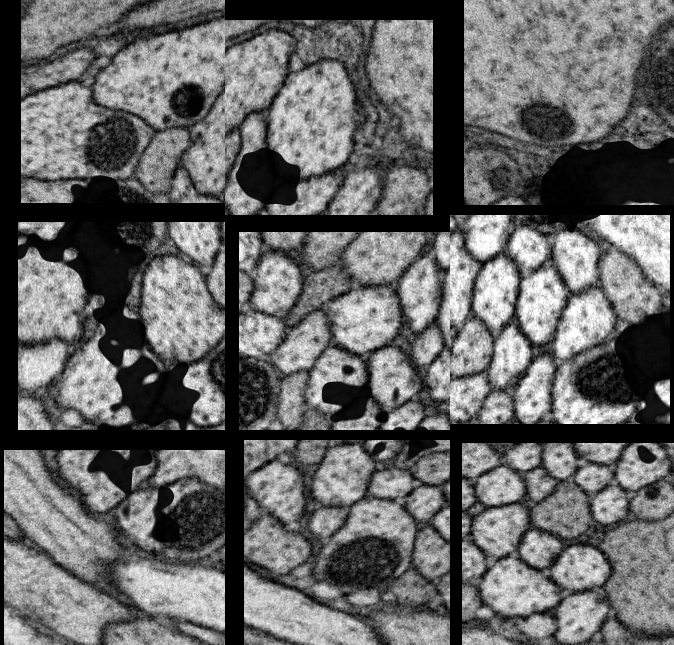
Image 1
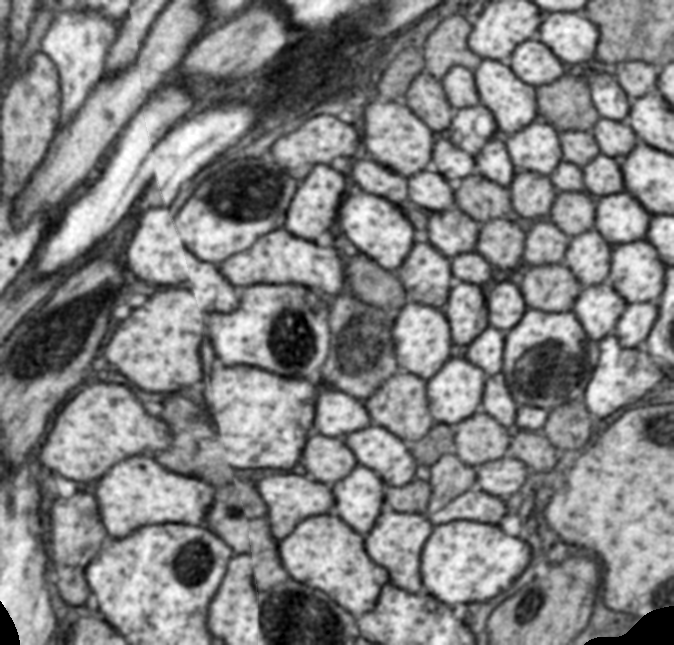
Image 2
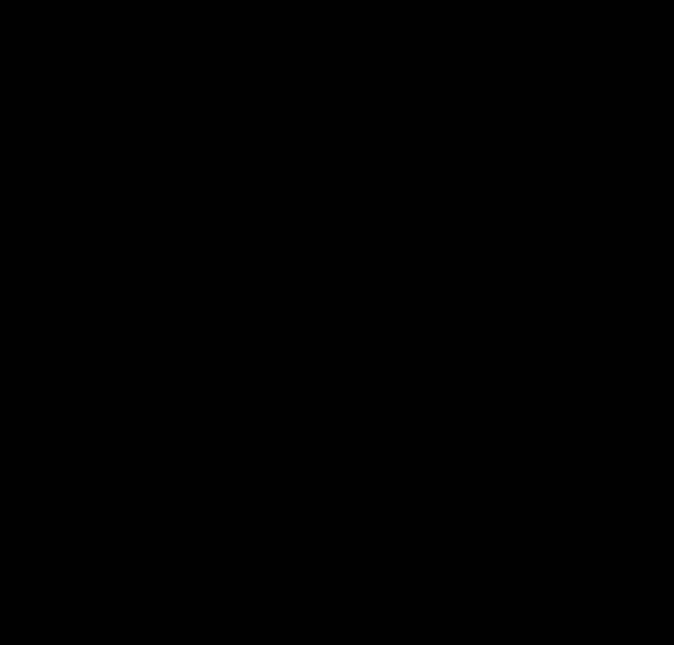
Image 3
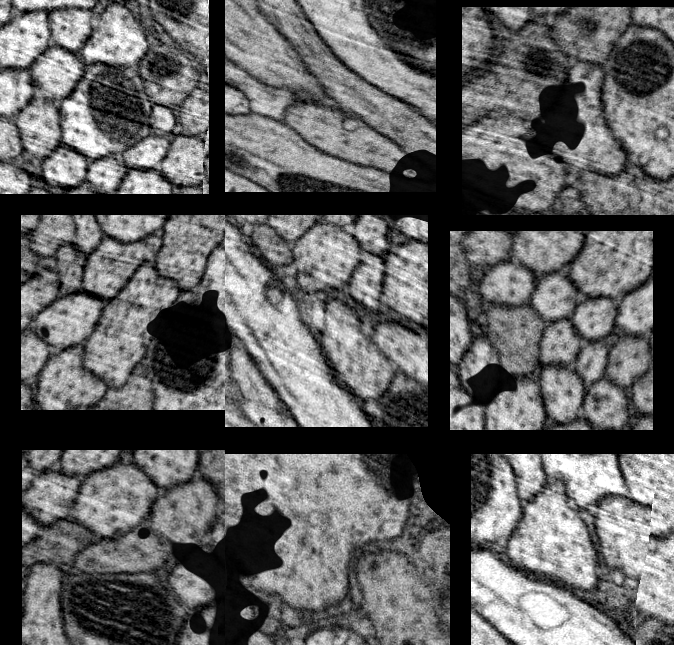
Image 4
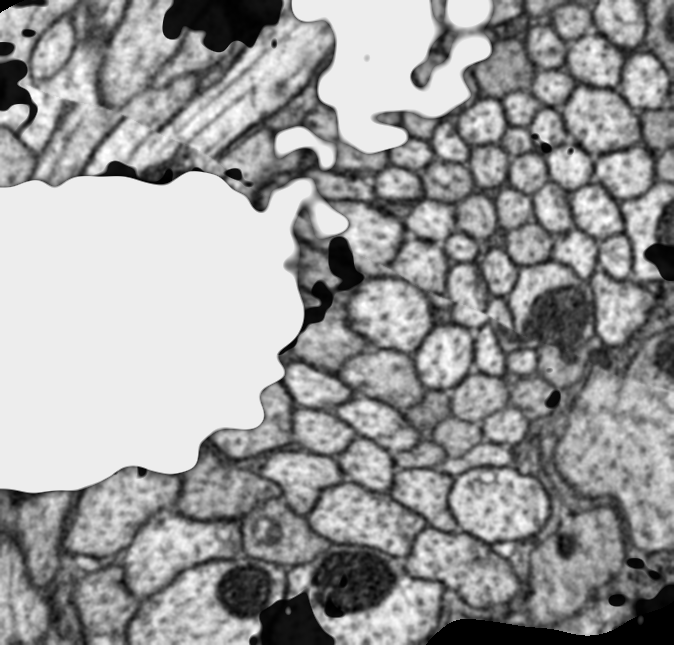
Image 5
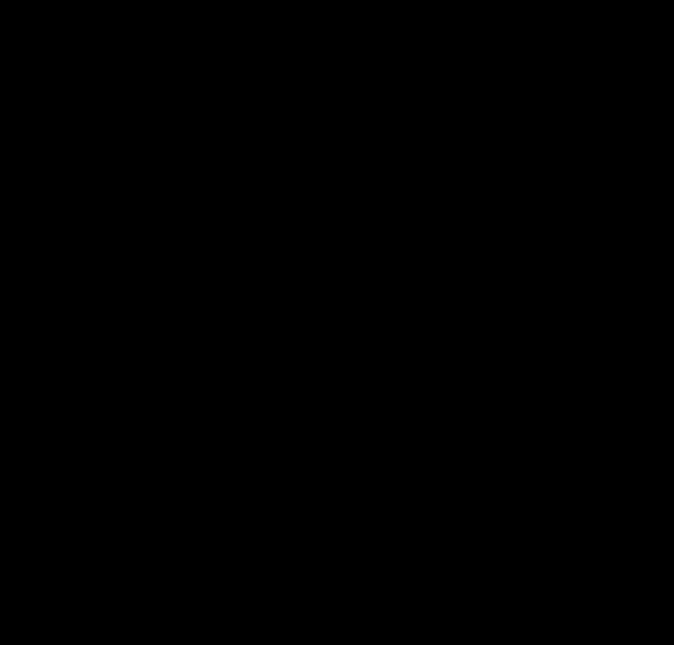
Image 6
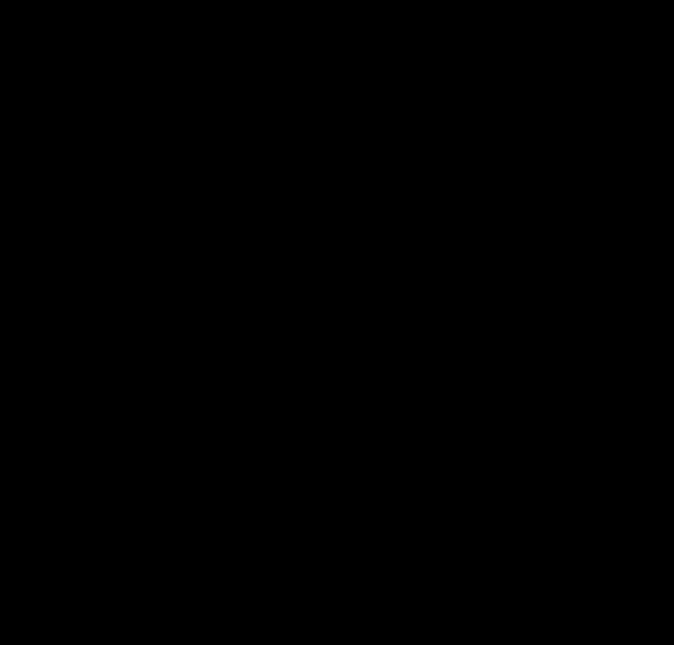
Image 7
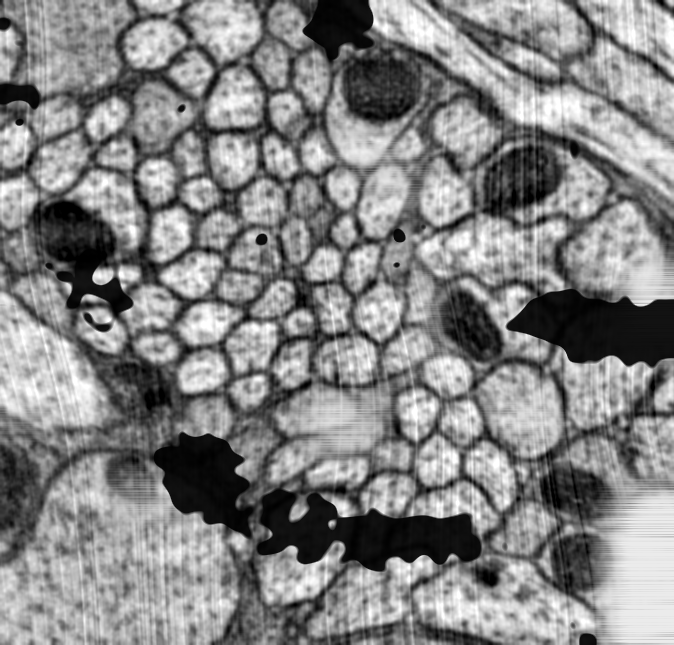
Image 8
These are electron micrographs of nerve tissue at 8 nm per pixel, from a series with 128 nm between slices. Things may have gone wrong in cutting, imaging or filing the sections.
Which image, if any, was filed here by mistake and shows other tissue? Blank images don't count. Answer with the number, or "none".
none

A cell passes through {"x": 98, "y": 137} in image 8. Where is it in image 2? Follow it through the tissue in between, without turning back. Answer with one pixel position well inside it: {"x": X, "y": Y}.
{"x": 609, "y": 100}

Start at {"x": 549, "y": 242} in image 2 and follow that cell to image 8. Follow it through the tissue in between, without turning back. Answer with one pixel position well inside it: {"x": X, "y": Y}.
{"x": 259, "y": 252}

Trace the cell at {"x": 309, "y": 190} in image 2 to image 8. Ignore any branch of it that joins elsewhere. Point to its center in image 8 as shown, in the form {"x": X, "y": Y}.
{"x": 441, "y": 198}

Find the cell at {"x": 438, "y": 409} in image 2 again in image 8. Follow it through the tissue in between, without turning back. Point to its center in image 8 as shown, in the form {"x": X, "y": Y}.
{"x": 350, "y": 361}

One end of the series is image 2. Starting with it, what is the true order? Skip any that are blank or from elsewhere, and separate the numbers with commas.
2, 5, 4, 1, 8

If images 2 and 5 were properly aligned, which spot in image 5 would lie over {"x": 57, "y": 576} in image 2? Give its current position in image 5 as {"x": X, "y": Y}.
{"x": 107, "y": 641}

